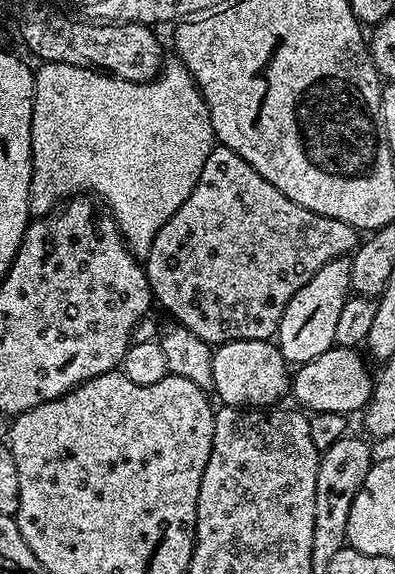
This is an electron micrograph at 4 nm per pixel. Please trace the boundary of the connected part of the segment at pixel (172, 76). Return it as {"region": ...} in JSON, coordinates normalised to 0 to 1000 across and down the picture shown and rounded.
{"region":[[[451,105],[418,106],[405,131],[385,143],[309,139],[251,122],[187,118],[187,111],[114,108],[99,118],[104,122],[89,124],[81,197],[73,368],[109,376],[134,371],[137,361],[170,347],[251,341],[294,382],[324,434],[347,451],[372,449],[380,425],[390,425],[390,411],[400,411],[410,390],[420,390],[420,383],[471,355],[471,341],[491,334],[501,307],[511,307],[511,286],[522,286],[522,272],[532,272],[547,247],[511,160]]]}

